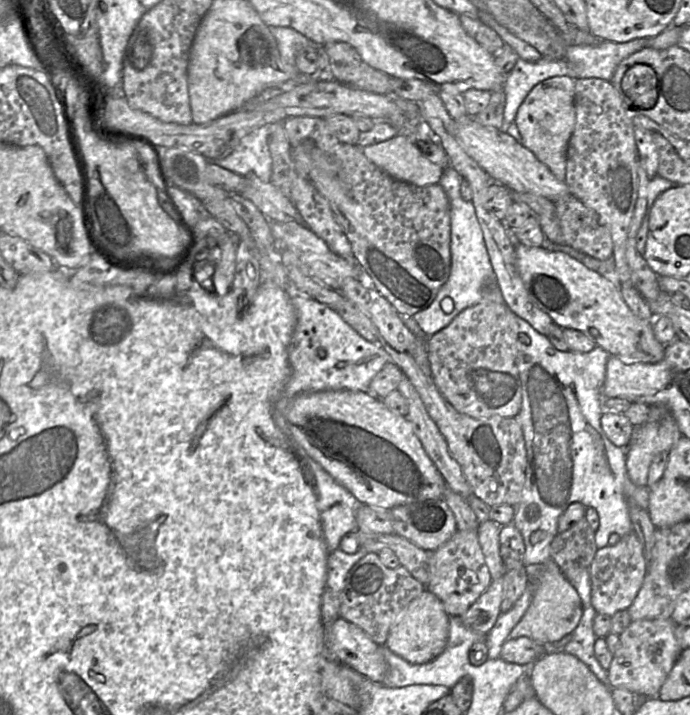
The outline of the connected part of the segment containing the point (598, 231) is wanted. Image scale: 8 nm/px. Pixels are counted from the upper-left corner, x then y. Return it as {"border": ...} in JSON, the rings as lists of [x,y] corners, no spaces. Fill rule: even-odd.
{"border":[[[572,194],[554,202],[564,243],[598,260],[612,256],[610,230],[599,224],[598,214]]]}

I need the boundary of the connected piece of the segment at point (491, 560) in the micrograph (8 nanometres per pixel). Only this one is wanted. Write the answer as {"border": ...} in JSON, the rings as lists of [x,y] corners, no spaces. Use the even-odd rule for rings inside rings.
{"border":[[[490,519],[480,523],[477,529],[479,543],[492,580],[501,578],[506,573],[506,568],[500,555],[499,535],[501,527],[497,522]]]}

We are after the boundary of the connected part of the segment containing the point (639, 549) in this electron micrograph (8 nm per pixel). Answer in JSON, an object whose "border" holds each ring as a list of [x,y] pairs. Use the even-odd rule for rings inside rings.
{"border":[[[634,532],[622,536],[613,546],[598,549],[589,567],[591,603],[595,611],[612,617],[618,611],[628,610],[643,584],[646,571],[643,546]]]}

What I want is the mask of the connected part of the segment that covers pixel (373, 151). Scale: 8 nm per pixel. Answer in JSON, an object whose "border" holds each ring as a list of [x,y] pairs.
{"border":[[[406,135],[362,148],[366,158],[391,177],[425,187],[440,181],[444,168],[431,162]]]}

